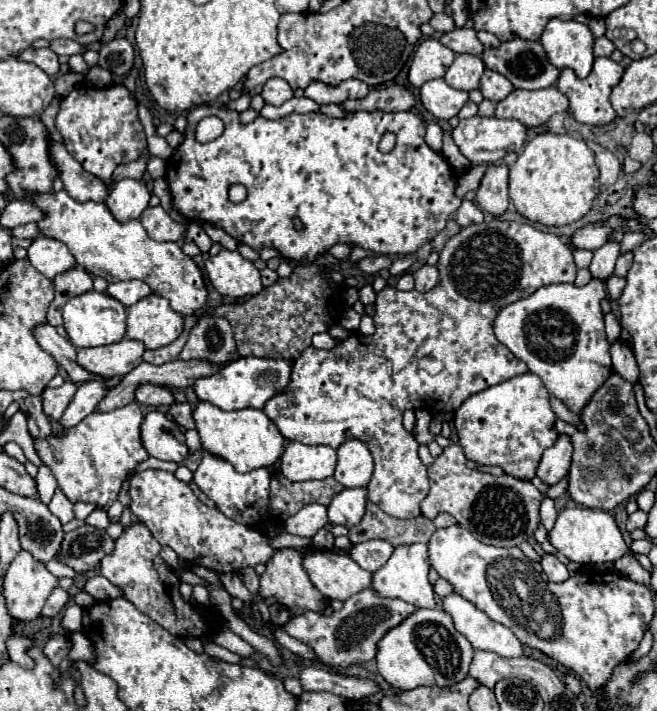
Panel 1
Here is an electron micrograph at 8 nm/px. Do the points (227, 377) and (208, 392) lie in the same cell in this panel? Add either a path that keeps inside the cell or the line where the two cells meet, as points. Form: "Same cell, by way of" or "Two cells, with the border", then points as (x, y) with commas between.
Same cell, by way of (227, 393)

